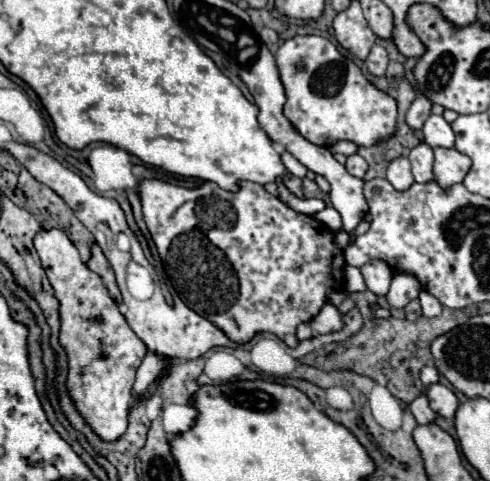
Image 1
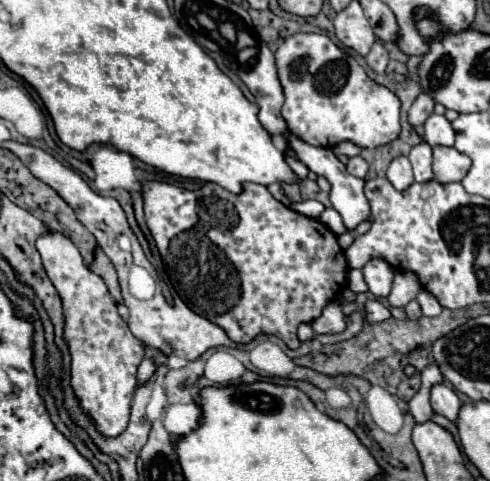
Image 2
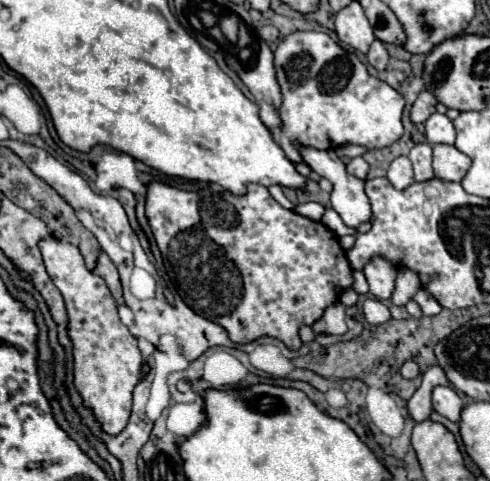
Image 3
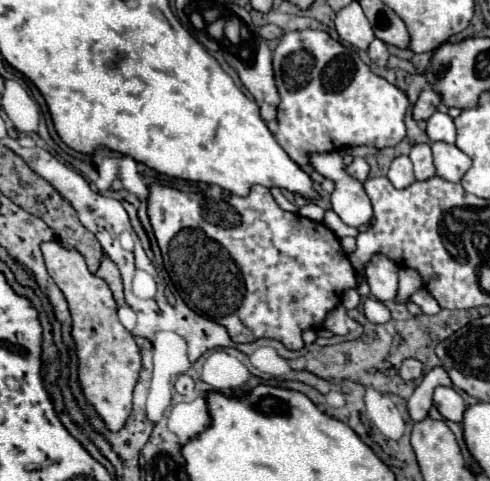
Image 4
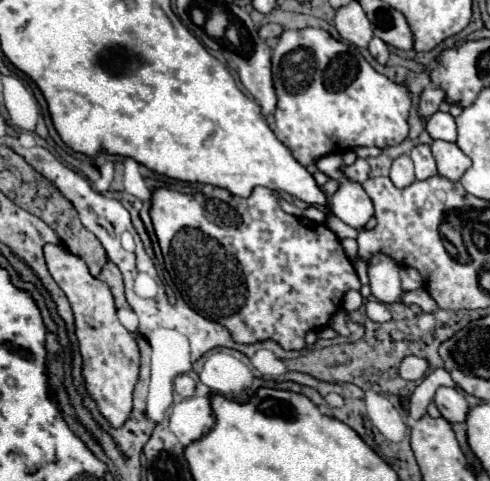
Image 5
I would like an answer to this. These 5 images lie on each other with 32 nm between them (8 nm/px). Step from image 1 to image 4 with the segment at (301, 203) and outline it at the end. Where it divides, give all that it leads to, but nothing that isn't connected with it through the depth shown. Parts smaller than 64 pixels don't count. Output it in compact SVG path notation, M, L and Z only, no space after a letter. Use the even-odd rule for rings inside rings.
M306 204L304 208L300 208L300 214L304 216L304 218L310 218L310 220L314 220L314 222L322 222L324 220L324 210L318 206L318 204Z

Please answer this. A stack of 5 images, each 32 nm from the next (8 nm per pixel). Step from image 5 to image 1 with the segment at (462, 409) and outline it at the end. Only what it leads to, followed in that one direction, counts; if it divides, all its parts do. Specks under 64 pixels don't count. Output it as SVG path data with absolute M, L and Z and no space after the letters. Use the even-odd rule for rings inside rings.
M432 384L428 388L428 400L430 400L430 408L438 414L438 416L444 416L448 420L454 420L454 414L456 414L456 408L460 406L456 394L444 386L444 384Z

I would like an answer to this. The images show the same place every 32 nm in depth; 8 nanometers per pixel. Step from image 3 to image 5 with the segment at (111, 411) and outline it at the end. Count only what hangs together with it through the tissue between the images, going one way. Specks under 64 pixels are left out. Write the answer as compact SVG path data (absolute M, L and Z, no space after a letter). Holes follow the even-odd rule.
M54 244L44 246L44 256L52 278L68 296L76 316L76 336L84 360L84 378L88 392L96 400L98 410L112 422L112 426L122 426L132 412L132 390L136 386L140 368L140 354L134 334L130 334L118 322L110 288L102 280L94 278L78 256Z

